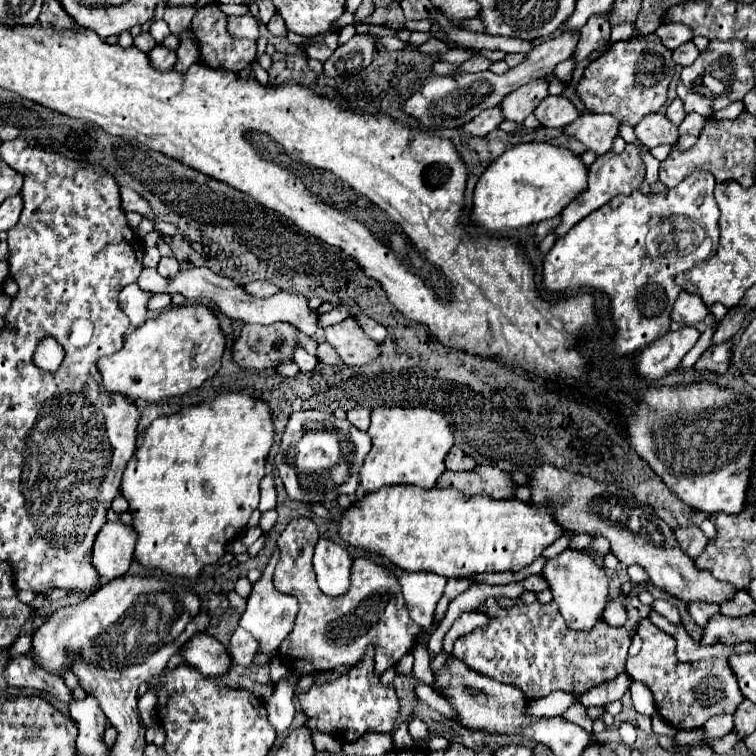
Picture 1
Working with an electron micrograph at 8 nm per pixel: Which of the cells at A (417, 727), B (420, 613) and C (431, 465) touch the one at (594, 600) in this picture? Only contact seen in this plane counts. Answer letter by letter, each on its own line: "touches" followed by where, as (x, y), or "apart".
A: apart
B: apart
C: apart

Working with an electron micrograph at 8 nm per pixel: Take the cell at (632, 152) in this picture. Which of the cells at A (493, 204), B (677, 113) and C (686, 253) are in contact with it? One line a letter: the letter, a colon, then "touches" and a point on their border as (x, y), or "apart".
A: touches (580, 193)
B: apart
C: touches (597, 209)

